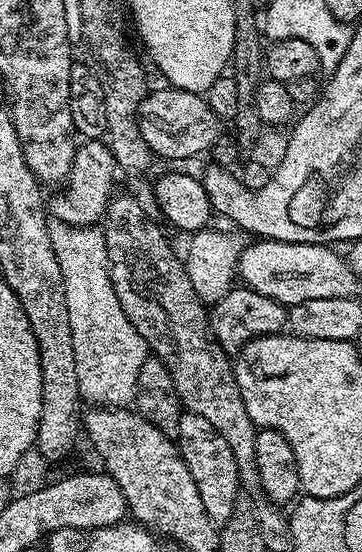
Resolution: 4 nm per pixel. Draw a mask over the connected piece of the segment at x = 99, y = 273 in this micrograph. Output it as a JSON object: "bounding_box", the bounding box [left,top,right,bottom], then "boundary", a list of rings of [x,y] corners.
{"bounding_box":[47,219,149,408],"boundary":[[[52,219],[47,229],[65,282],[65,306],[69,306],[69,330],[73,330],[79,395],[91,406],[127,408],[135,399],[140,360],[148,356],[149,349],[145,338],[137,334],[133,322],[125,318],[121,302],[117,302],[107,265],[103,228],[75,227]]]}

